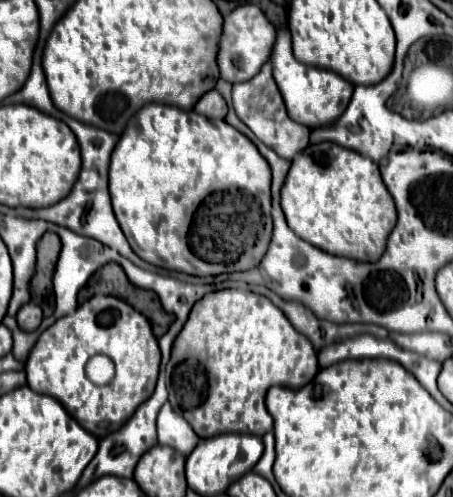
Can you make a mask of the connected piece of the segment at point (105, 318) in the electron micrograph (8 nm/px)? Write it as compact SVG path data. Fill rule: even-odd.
M98 293L38 337L24 369L30 389L56 397L88 433L100 439L120 429L136 407L154 393L158 367L160 349L148 319L126 301ZM94 355L106 355L114 361L116 375L108 385L96 385L86 377L86 363Z

